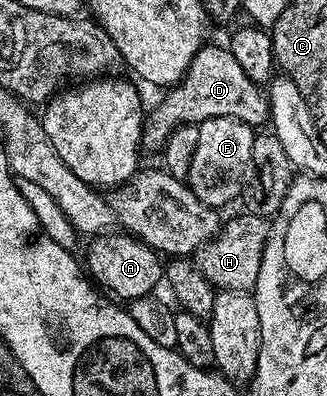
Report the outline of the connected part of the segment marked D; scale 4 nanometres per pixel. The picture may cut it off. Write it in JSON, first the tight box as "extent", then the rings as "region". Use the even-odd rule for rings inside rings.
{"extent":[142,44,269,150],"region":[[[204,44],[198,55],[194,55],[181,81],[165,93],[168,94],[157,103],[156,110],[147,114],[142,138],[145,150],[163,150],[168,136],[180,125],[200,125],[219,116],[235,117],[242,124],[253,127],[260,127],[263,121],[265,124],[269,120],[267,92],[254,79],[250,79],[246,71],[242,71],[238,59],[234,59],[223,44]]]}

